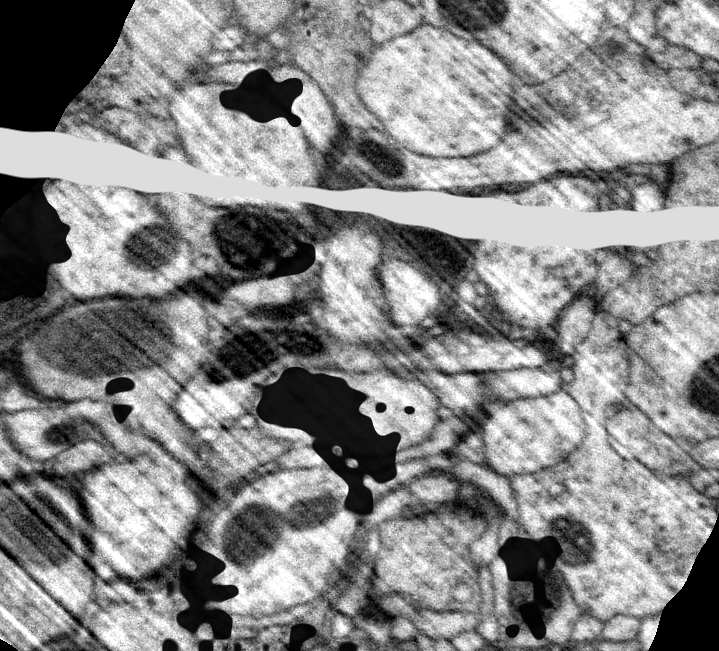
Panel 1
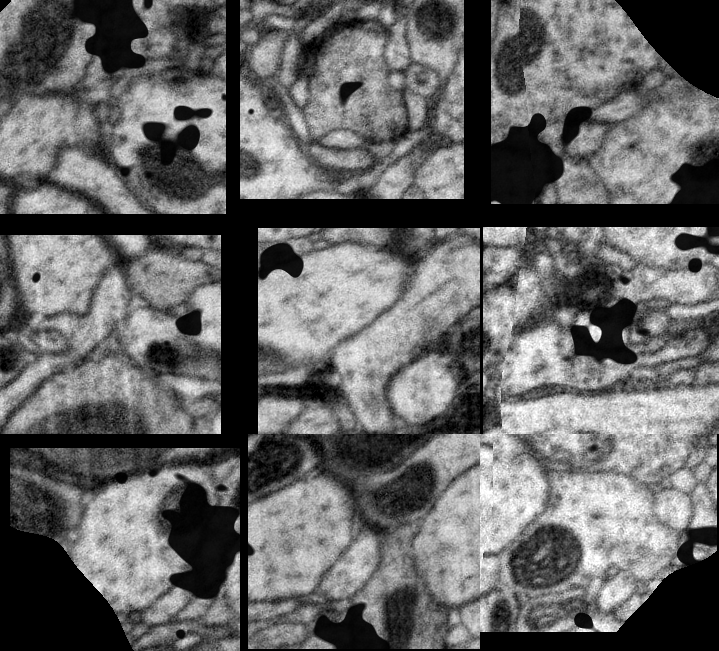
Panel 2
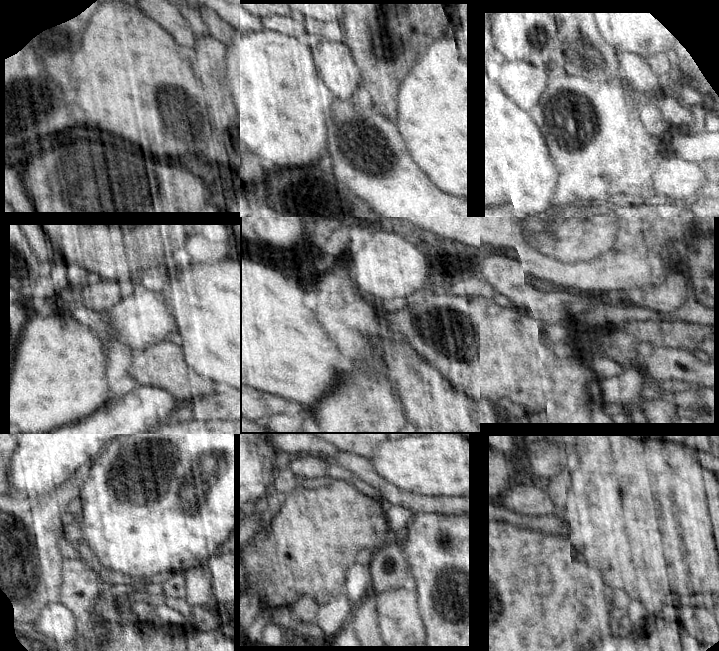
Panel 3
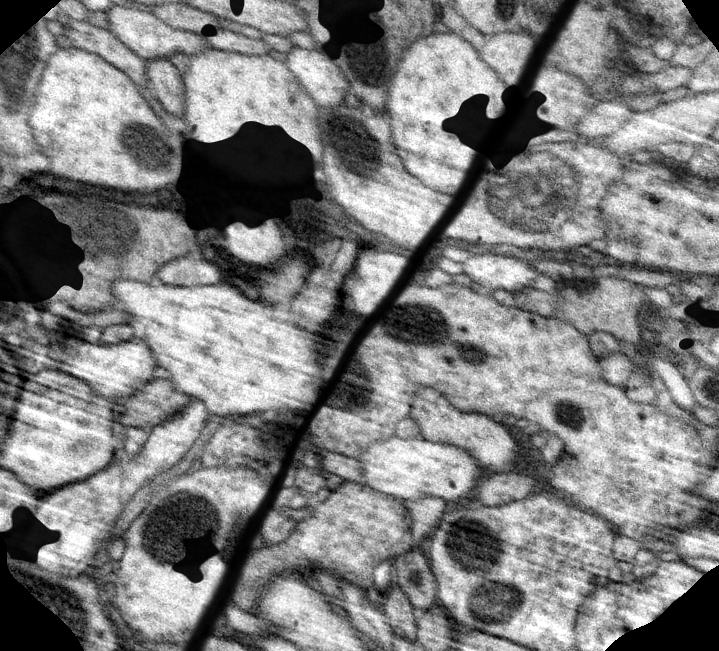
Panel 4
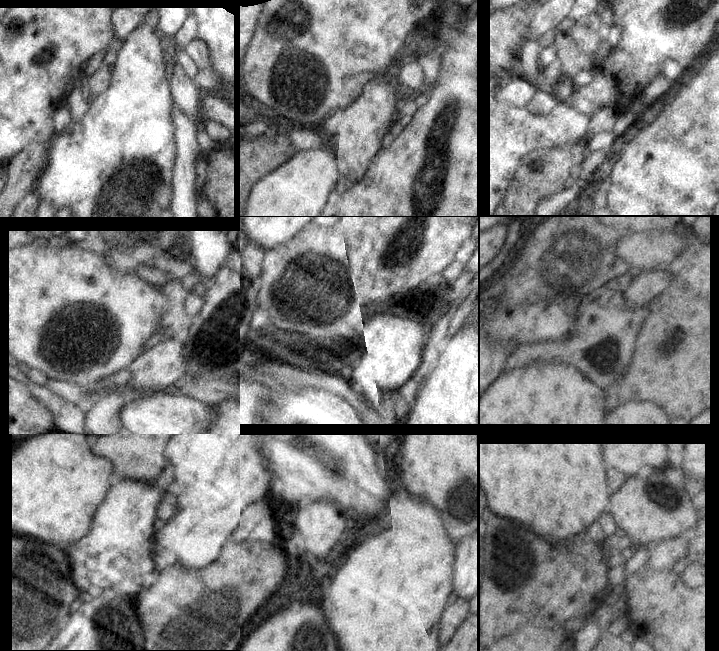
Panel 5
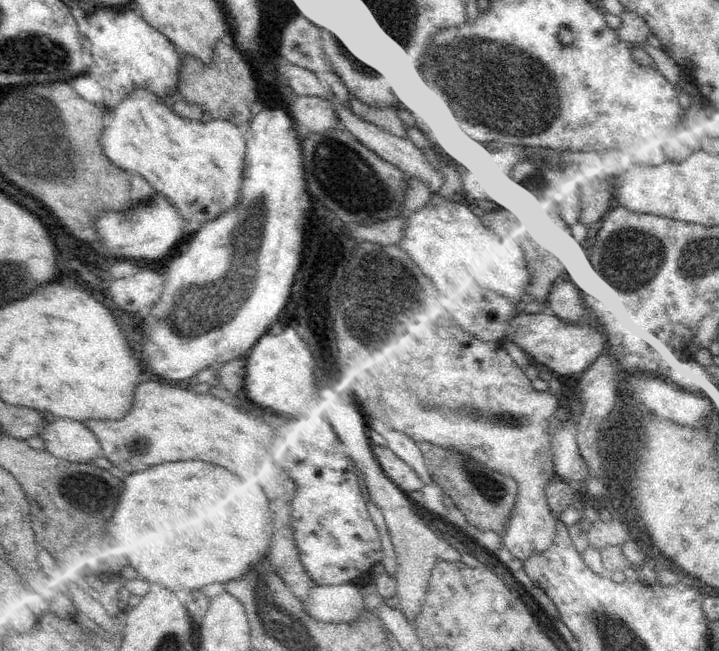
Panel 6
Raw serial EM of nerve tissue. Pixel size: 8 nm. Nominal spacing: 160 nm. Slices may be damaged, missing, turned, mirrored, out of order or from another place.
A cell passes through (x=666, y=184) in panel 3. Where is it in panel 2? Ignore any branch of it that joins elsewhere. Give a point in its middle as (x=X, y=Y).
(x=674, y=510)

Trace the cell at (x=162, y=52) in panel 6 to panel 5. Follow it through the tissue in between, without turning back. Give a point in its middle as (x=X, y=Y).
(x=122, y=542)

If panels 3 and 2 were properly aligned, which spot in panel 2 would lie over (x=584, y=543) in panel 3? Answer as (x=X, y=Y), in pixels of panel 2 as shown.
(x=609, y=122)

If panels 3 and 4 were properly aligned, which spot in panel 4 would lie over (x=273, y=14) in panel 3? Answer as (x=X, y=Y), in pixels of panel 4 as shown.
(x=265, y=40)

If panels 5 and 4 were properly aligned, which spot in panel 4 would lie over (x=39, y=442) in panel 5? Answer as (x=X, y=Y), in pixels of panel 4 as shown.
(x=59, y=481)

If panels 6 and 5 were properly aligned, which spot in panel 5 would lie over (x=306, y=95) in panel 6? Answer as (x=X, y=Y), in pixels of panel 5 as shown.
(x=121, y=391)

